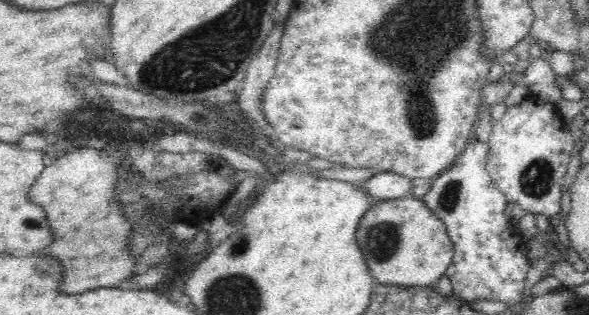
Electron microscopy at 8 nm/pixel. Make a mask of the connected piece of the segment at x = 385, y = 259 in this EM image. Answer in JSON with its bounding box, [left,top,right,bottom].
[356,195,454,287]

